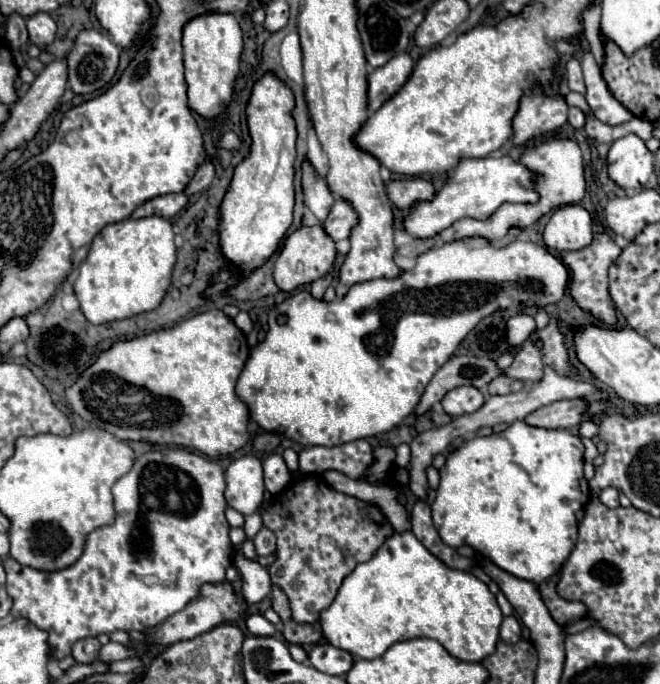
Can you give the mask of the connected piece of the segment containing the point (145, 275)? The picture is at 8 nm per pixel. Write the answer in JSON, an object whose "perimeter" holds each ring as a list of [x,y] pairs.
{"perimeter":[[[163,217],[123,219],[105,225],[93,239],[87,259],[79,267],[75,295],[81,311],[93,325],[127,319],[145,311],[153,311],[163,301],[171,283],[177,247],[173,243],[173,227]]]}

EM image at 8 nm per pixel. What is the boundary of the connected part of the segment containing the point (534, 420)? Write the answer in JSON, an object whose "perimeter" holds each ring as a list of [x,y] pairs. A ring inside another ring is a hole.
{"perimeter":[[[555,401],[543,409],[529,413],[523,421],[531,427],[569,429],[583,421],[583,401]]]}

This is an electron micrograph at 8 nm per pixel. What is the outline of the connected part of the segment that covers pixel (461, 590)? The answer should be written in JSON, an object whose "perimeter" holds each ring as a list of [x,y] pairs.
{"perimeter":[[[395,531],[383,541],[383,545],[369,561],[359,563],[343,579],[335,601],[321,611],[319,621],[323,625],[323,635],[331,645],[361,659],[377,659],[393,643],[399,641],[429,637],[439,641],[453,657],[461,661],[483,661],[495,651],[503,615],[495,601],[495,595],[483,581],[479,581],[471,573],[447,567],[441,559],[429,553],[411,531]]]}

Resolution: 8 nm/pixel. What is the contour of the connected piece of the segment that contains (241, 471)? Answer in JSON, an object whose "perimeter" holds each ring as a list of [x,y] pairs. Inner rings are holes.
{"perimeter":[[[243,455],[225,471],[227,479],[227,503],[243,515],[251,515],[259,509],[265,493],[263,465],[255,455]]]}

